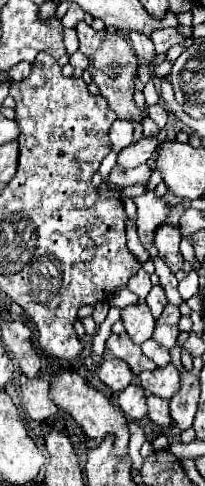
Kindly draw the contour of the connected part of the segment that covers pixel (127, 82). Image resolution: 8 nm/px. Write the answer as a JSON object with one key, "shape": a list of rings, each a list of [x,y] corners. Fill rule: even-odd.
{"shape":[[[80,22],[76,26],[78,40],[80,40],[80,52],[84,52],[90,58],[90,74],[92,80],[100,86],[100,94],[108,100],[108,106],[118,114],[118,118],[124,120],[142,120],[140,110],[136,108],[132,94],[134,94],[134,74],[138,68],[138,58],[128,44],[128,40],[114,32],[114,30],[94,30],[86,22]]]}

